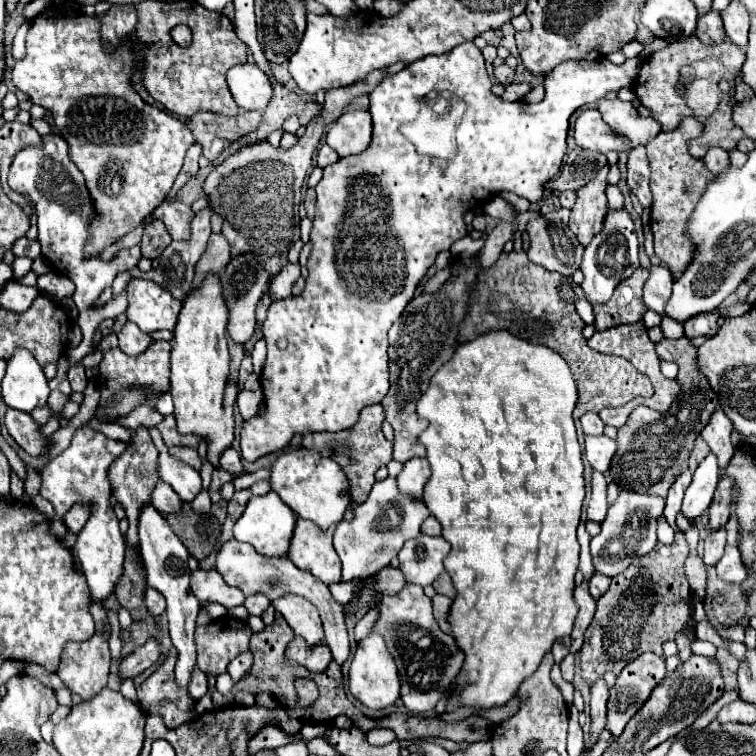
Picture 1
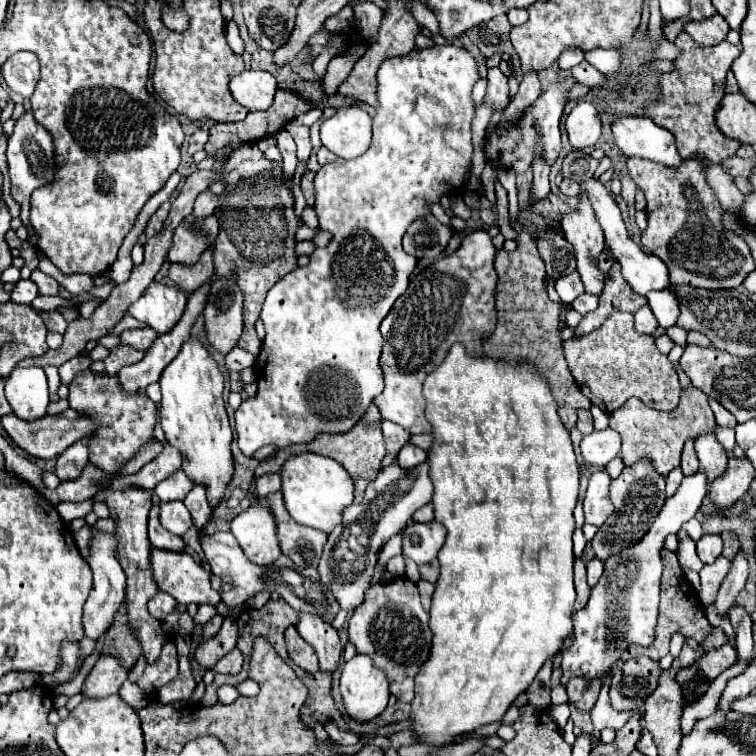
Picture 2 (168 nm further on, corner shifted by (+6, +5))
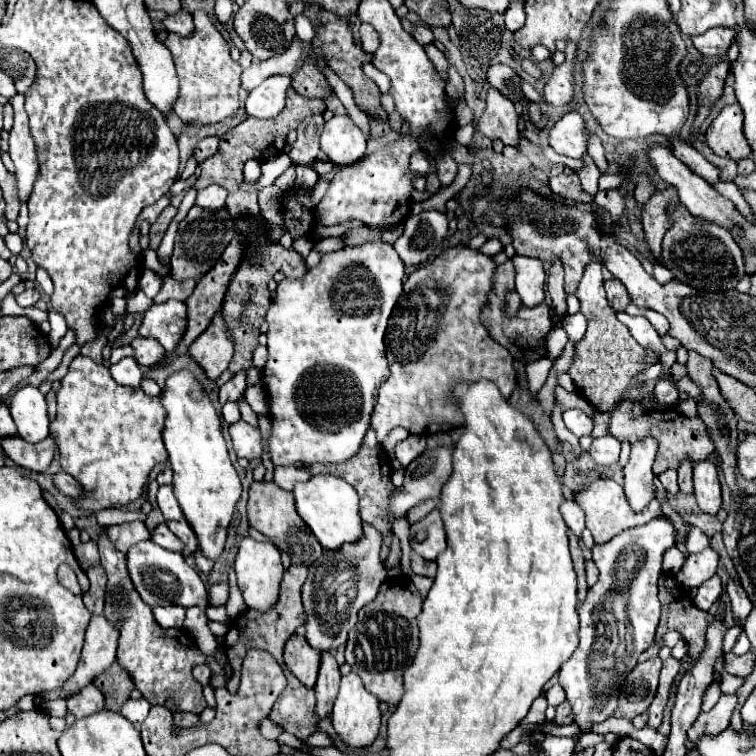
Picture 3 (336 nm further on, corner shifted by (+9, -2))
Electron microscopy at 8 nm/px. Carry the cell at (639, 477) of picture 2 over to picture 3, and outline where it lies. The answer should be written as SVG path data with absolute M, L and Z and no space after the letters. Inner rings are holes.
M645 436L643 440L631 444L629 462L625 464L625 484L623 490L635 512L641 512L655 498L653 484L653 460L657 454L657 440Z

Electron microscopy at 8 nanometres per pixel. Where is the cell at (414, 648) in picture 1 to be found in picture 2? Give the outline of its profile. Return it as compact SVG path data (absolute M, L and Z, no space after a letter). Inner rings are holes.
M398 577L392 583L376 583L366 591L364 603L354 609L348 625L348 637L356 645L358 653L372 655L374 663L386 671L390 681L390 693L398 701L412 703L414 677L430 657L432 631L428 627L428 613L424 611L416 583L408 577Z

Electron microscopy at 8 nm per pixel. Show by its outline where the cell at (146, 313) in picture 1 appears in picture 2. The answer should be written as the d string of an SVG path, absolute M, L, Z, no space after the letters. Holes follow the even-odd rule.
M152 281L142 297L128 307L128 313L162 335L182 317L184 307L186 295L178 287Z

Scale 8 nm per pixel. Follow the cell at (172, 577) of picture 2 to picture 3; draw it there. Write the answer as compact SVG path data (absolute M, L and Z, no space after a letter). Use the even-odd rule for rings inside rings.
M151 540L137 542L127 552L127 570L129 570L129 576L135 584L135 590L139 592L143 602L149 604L151 608L177 604L177 606L183 606L183 608L199 606L199 608L205 610L209 606L207 588L205 588L201 576L185 562L185 558L179 552L159 548Z

